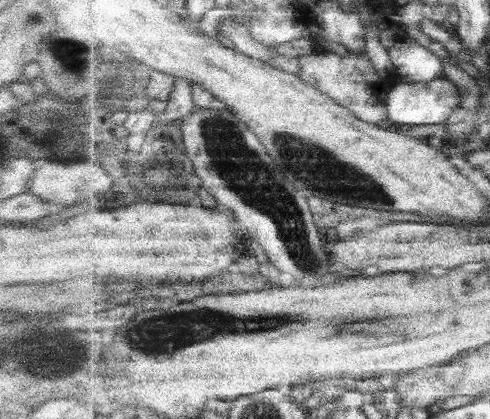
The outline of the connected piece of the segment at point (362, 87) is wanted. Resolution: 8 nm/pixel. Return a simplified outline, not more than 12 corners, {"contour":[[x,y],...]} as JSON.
{"contour":[[365,52],[299,57],[302,80],[360,120],[387,124],[387,92]]}

